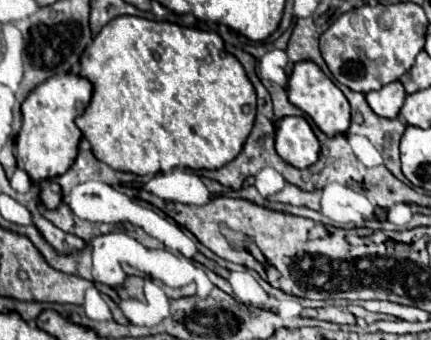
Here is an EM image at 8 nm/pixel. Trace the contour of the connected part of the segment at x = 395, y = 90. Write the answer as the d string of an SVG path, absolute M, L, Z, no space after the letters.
M392 81L388 85L384 85L378 91L370 91L366 95L368 105L372 107L372 111L380 117L388 117L388 119L396 119L402 105L406 99L406 91L402 87L400 81Z

